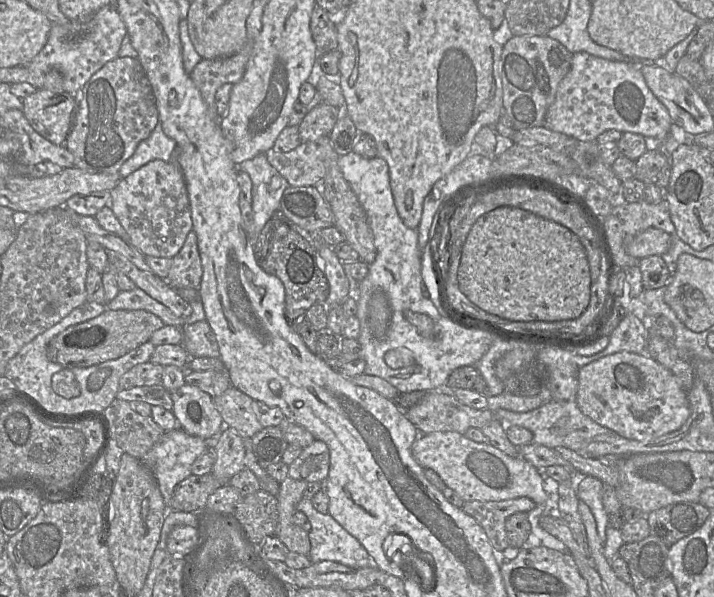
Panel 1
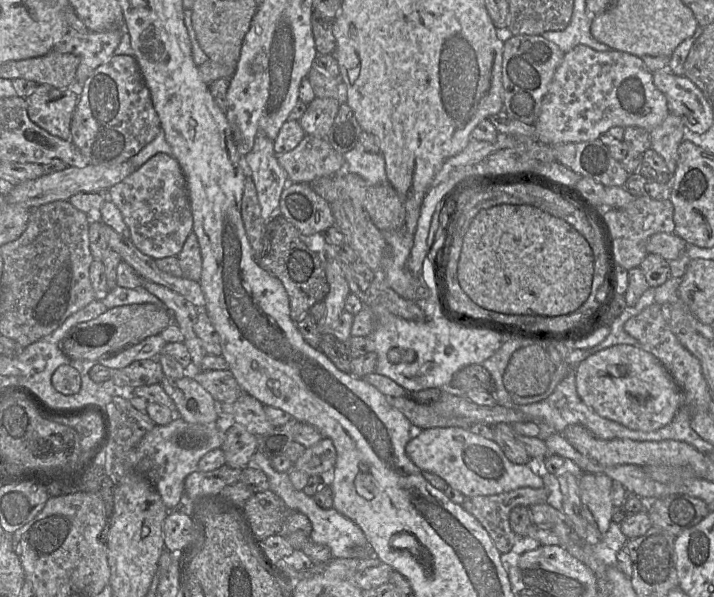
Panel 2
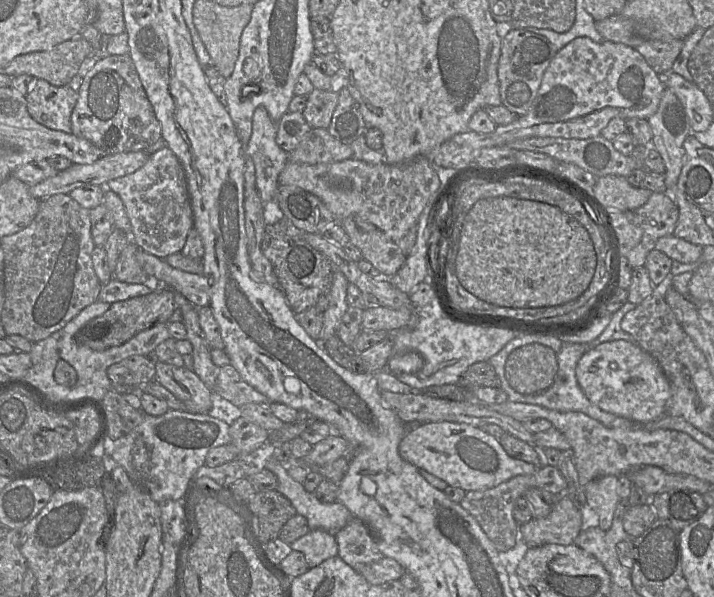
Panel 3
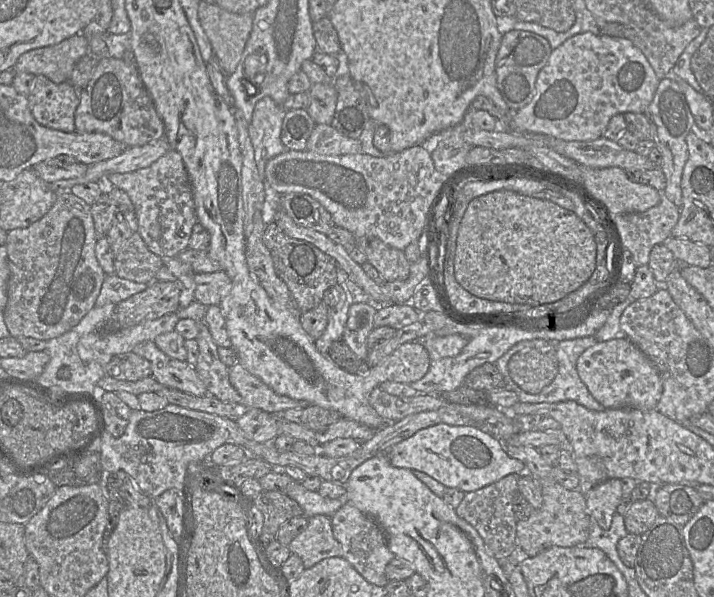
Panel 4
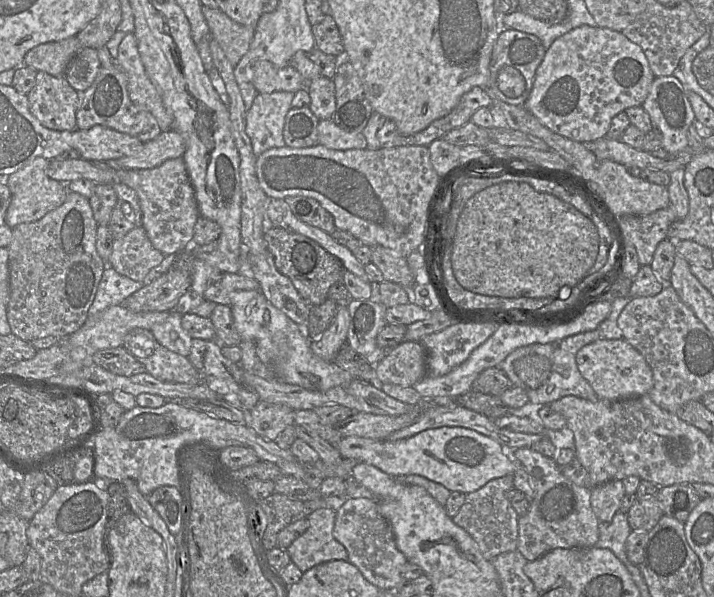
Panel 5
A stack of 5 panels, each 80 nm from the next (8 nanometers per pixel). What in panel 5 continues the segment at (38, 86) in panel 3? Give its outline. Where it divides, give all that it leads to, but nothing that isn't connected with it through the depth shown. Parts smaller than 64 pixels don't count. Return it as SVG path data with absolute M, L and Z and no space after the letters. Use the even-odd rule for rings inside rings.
M38 71L27 97L30 112L46 128L57 131L77 129L76 113L81 93L72 88L64 76L55 77Z

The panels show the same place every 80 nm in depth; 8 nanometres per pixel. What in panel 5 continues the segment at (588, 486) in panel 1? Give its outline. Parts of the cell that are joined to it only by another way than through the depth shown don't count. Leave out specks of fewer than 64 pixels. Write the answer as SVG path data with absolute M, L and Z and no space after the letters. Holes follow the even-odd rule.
M611 480L591 489L591 508L600 522L611 522L625 494L621 480Z

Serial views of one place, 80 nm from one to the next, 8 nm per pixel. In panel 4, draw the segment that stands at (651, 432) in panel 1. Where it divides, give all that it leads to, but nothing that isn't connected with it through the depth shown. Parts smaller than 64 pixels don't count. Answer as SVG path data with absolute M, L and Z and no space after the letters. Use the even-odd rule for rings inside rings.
M628 338L597 342L589 347L578 358L577 371L590 394L605 408L653 410L663 392L657 367Z

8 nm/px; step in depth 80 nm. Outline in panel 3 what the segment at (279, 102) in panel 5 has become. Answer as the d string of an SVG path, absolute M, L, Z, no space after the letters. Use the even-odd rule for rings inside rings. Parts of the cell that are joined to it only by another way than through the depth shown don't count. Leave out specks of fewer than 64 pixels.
M261 106L257 107L253 113L252 134L251 134L251 137L249 139L249 142L245 146L245 156L250 157L254 163L256 189L257 189L259 197L262 201L262 206L266 202L268 202L268 201L272 200L274 197L276 197L276 195L279 191L278 176L288 162L289 153L287 153L283 149L281 149L278 146L278 144L276 143L277 131L278 131L278 125L276 122L274 122L270 118L266 109L264 107L261 107Z

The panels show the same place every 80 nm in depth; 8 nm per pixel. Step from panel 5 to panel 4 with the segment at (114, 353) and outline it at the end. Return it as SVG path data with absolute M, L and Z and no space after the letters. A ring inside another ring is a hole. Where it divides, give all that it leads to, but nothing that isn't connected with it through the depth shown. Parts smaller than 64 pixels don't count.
M133 352L114 356L105 366L105 375L121 381L136 381L151 376L150 362Z

